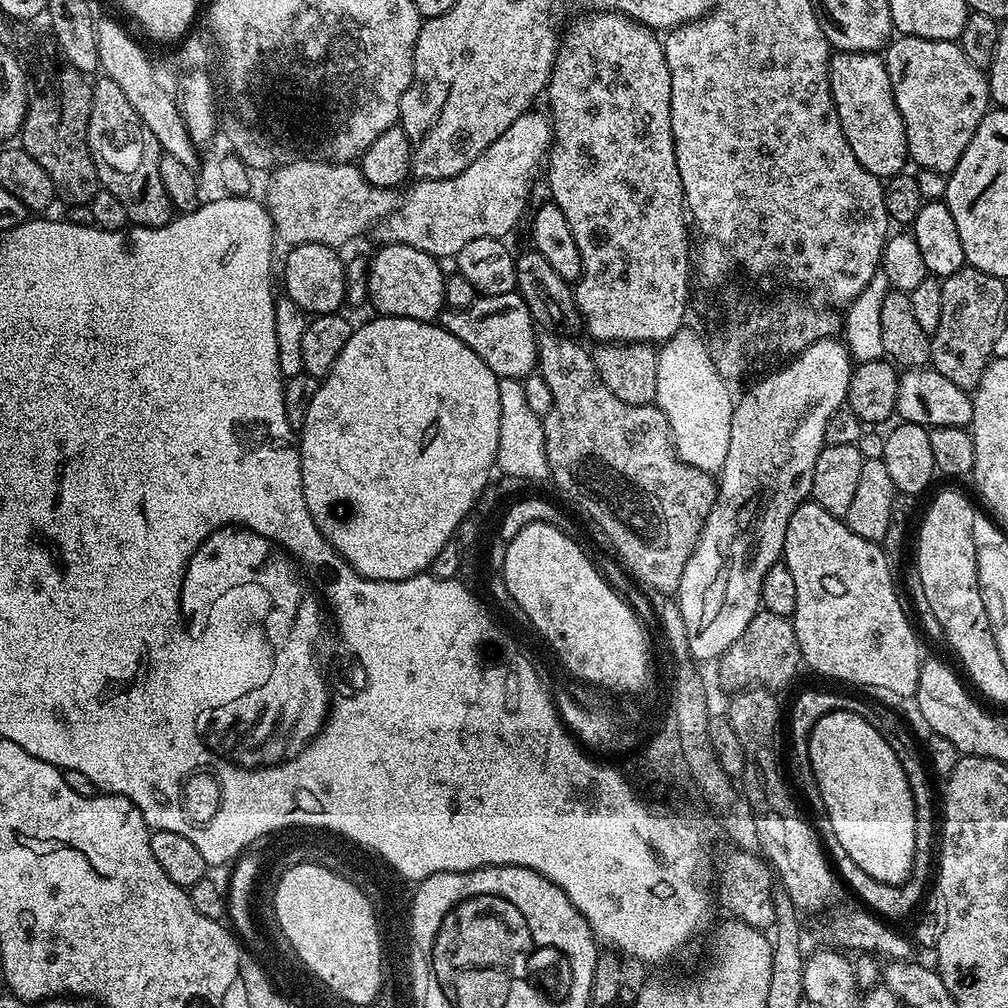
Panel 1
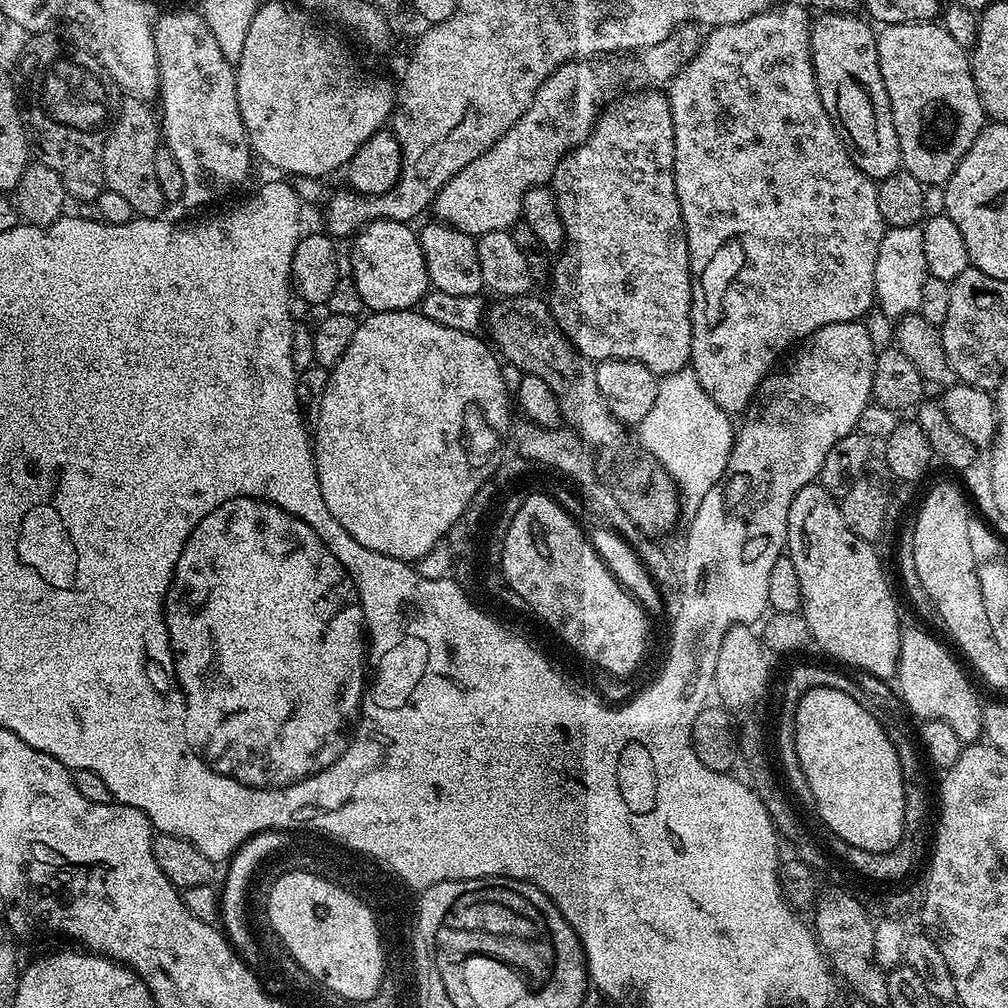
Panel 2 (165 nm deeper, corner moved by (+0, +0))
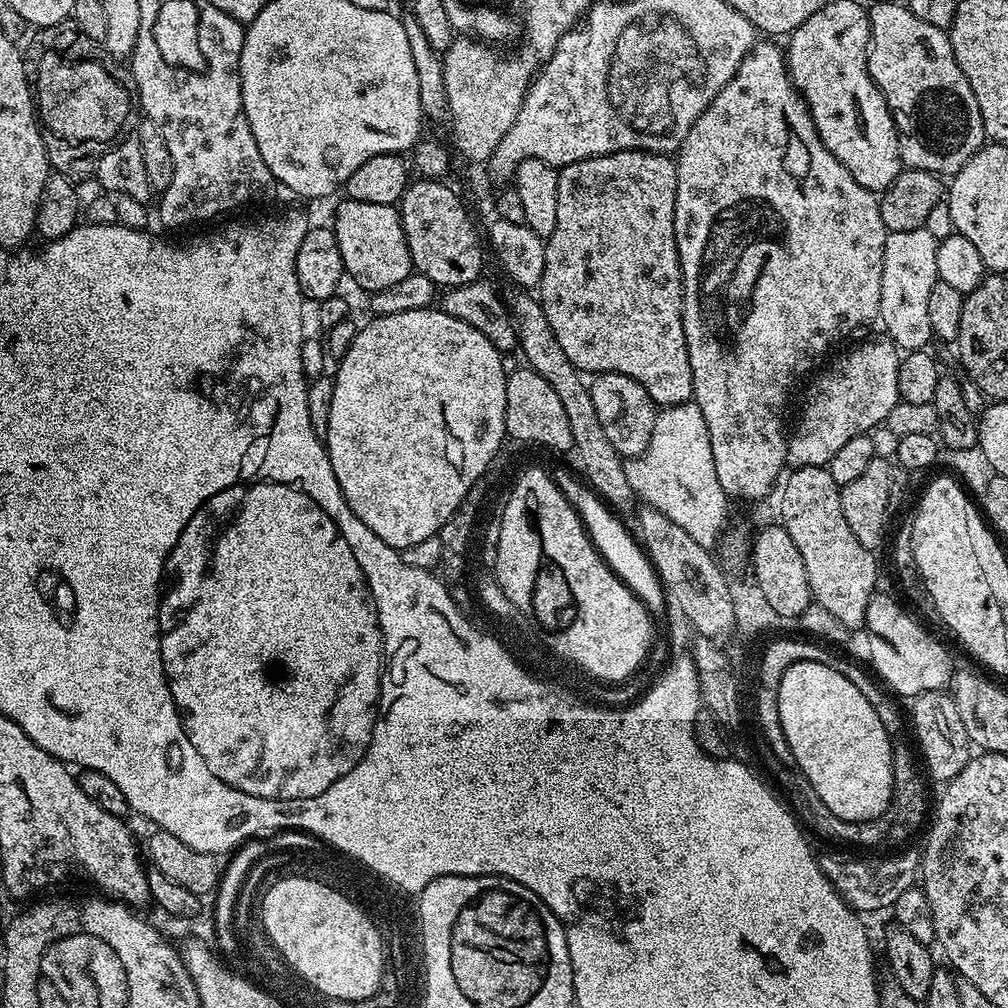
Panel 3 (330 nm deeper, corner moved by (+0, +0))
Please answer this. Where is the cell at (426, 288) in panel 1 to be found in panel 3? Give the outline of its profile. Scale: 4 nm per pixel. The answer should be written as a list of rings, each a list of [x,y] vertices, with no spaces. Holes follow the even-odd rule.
[[[341,199],[336,208],[336,224],[334,231],[338,238],[338,250],[342,254],[345,273],[360,288],[365,288],[365,293],[371,294],[378,290],[386,290],[386,286],[394,286],[402,282],[414,271],[410,250],[406,246],[406,234],[402,230],[399,211],[393,205],[379,204],[378,202],[358,202],[357,200]]]

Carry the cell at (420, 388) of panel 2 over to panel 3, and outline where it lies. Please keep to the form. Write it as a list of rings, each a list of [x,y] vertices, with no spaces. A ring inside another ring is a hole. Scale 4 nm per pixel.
[[[433,306],[422,310],[406,310],[402,314],[386,314],[369,319],[369,324],[357,331],[354,342],[350,342],[350,350],[335,365],[334,402],[330,402],[330,422],[326,433],[326,447],[330,466],[334,466],[334,478],[338,478],[338,486],[354,514],[382,542],[397,550],[406,546],[414,546],[414,542],[423,542],[425,538],[437,535],[440,528],[447,524],[459,510],[459,504],[466,498],[469,490],[484,476],[491,466],[492,460],[502,448],[506,440],[506,382],[508,372],[504,368],[505,357],[486,338],[486,334],[478,334],[474,326],[466,326],[458,318],[441,312]]]

